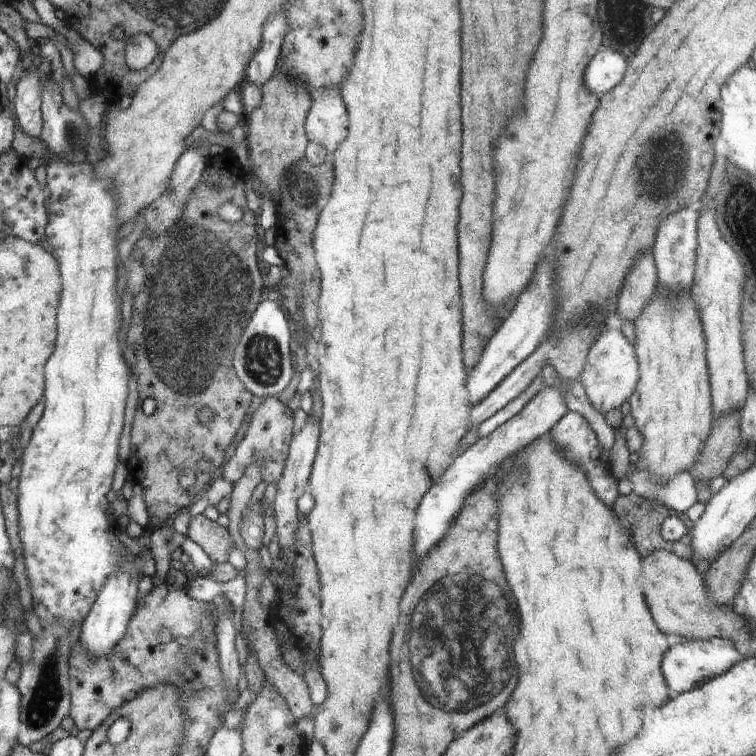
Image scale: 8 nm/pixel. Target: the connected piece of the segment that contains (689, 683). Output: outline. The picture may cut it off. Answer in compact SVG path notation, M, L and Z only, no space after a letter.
M724 638L676 639L672 640L669 649L664 654L662 676L664 676L672 696L676 696L696 688L696 686L702 686L712 678L728 672L741 659L742 655L736 650L735 642L731 640Z

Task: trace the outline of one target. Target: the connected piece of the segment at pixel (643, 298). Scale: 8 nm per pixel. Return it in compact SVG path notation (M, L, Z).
M646 252L630 268L630 276L617 298L616 317L628 322L636 322L642 308L652 300L657 291L657 270L652 252Z

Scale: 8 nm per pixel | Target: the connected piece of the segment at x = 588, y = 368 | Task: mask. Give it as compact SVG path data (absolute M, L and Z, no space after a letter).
M618 325L608 326L602 336L598 336L588 351L584 370L580 374L580 383L584 387L587 399L594 410L606 416L612 410L621 407L636 390L639 368L635 346L632 346Z

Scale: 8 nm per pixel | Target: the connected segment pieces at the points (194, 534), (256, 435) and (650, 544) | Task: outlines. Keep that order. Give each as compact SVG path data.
M203 513L191 517L186 537L196 542L212 562L228 562L228 552L234 546L230 532Z
M265 397L257 410L252 414L252 421L244 438L238 444L235 455L222 466L219 476L228 482L236 483L244 470L250 464L256 463L260 458L264 461L262 467L262 479L266 484L278 484L284 472L285 460L288 456L289 444L294 434L294 414L290 412L287 404L280 402L277 397Z
M634 493L628 495L619 495L616 502L612 504L612 509L614 514L618 516L620 524L623 524L630 530L630 536L634 540L634 548L636 552L641 557L654 552L654 550L665 550L674 554L677 554L680 558L685 558L686 560L692 557L692 548L690 548L691 540L688 538L690 536L690 530L682 538L677 541L664 541L664 538L660 534L660 525L669 516L674 516L679 520L682 520L686 525L686 528L694 528L694 522L688 519L686 513L676 512L674 509L668 508L667 506L656 504L656 502L648 502L642 496Z

